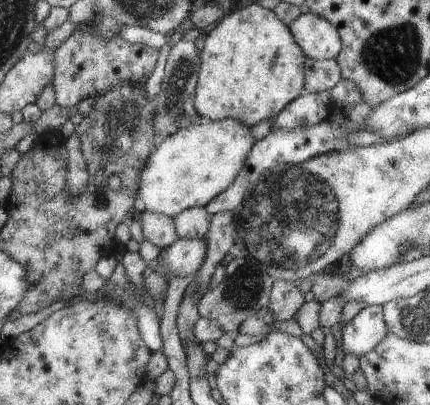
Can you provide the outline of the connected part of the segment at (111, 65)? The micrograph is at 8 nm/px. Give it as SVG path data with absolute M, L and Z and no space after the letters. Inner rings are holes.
M81 24L78 29L72 29L59 46L52 52L51 65L53 75L51 85L54 89L54 100L60 107L70 108L86 97L103 95L109 87L119 87L121 83L145 83L155 65L159 51L141 43L129 43L119 36L109 41L97 37L92 31L92 24Z

